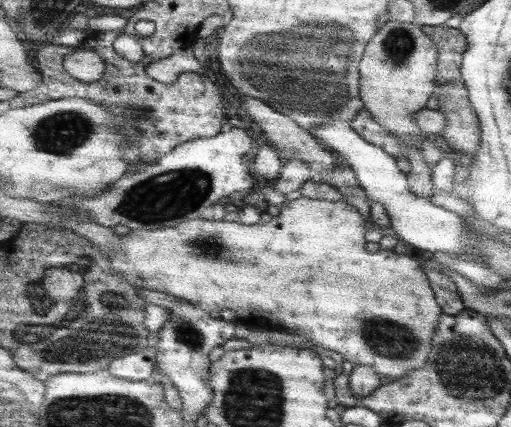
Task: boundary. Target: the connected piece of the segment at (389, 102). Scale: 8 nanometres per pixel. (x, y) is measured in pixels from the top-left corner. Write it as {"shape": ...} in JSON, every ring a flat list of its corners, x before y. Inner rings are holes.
{"shape":[[390,20,370,40,370,46,366,48,366,56,360,68,362,100,366,102,366,110,370,110,372,116,386,130,402,138,406,144,410,144,410,138,418,134,428,138,428,134,424,134,424,130,418,126,414,114,424,110,436,94,436,88,440,84,438,62,440,62,438,46,422,30,422,26,414,22]]}

